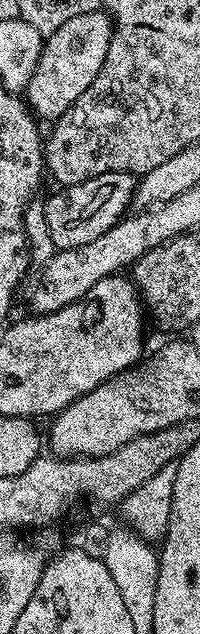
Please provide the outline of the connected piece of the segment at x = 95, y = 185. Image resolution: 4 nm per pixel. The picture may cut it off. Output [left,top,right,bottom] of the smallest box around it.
[42,172,137,250]

